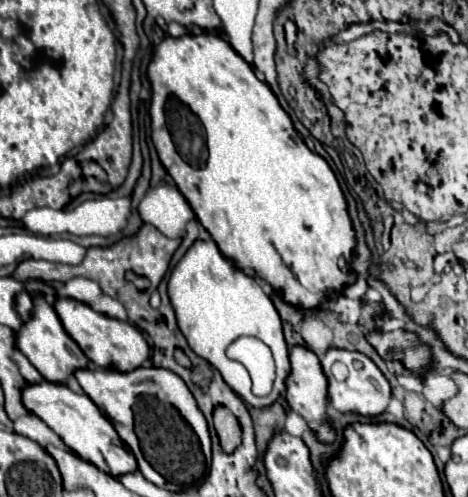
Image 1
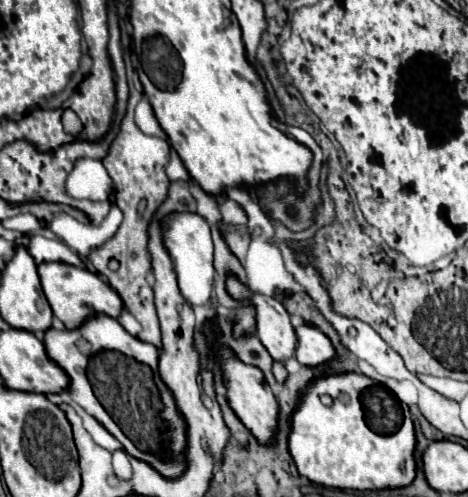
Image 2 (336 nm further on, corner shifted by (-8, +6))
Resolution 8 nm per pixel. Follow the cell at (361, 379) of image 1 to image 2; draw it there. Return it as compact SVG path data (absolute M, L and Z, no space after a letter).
M302 324L294 328L296 332L296 352L294 358L304 366L318 366L336 356L330 340L316 328Z

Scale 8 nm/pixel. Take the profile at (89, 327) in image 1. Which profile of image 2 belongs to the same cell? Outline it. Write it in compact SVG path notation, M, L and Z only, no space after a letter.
M42 262L38 264L38 276L54 316L60 318L66 328L76 328L76 324L82 324L88 316L94 316L94 312L104 312L116 318L124 308L120 296L106 282L102 282L98 274L88 272L84 266L72 266L64 262Z

